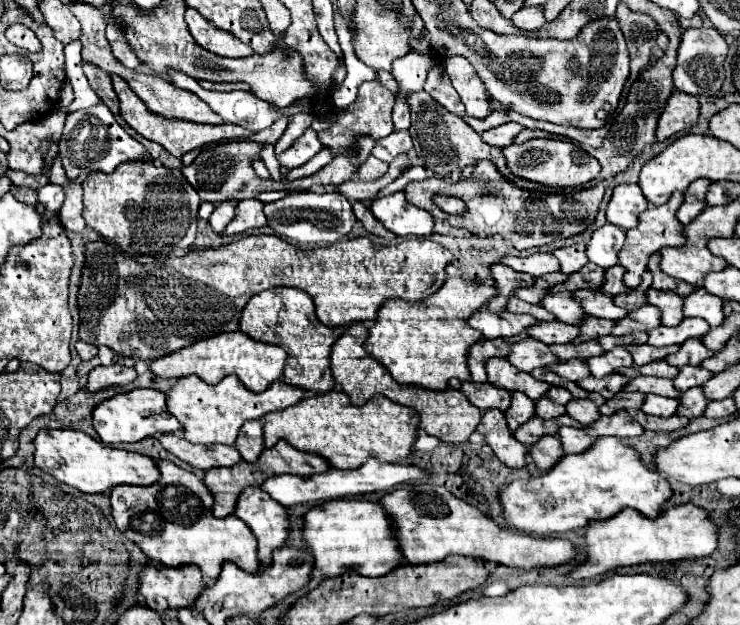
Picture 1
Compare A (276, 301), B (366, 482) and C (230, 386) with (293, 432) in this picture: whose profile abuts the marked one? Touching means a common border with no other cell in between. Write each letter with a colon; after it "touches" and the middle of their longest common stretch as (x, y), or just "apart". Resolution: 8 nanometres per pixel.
A: touches (324, 392)
B: touches (366, 460)
C: touches (282, 408)

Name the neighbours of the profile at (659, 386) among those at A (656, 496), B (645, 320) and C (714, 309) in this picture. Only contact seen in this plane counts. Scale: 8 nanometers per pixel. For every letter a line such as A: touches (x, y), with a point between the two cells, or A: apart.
A: apart
B: apart
C: apart

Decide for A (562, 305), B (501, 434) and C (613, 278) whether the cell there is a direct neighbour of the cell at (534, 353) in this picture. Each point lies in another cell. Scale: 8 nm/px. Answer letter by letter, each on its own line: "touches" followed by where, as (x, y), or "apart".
A: apart
B: apart
C: apart

